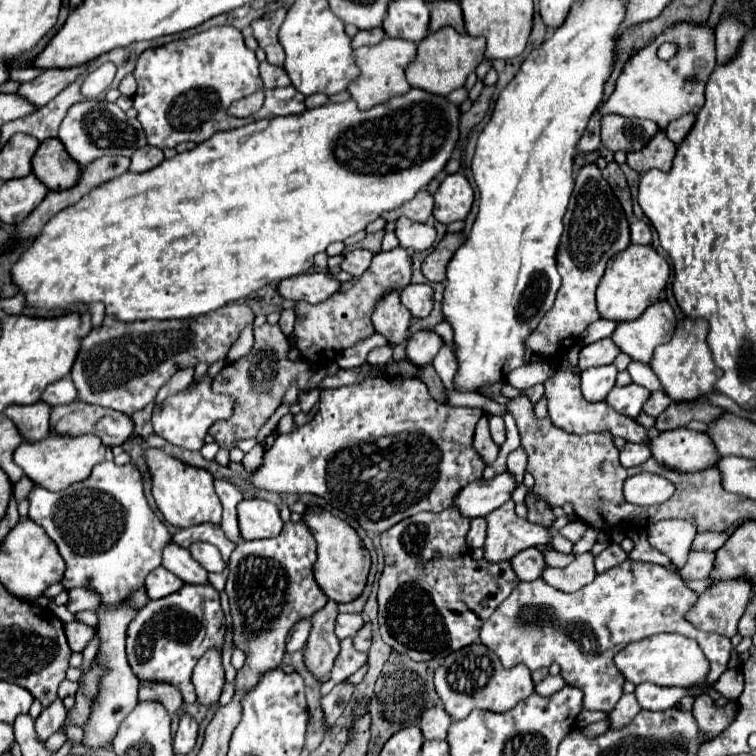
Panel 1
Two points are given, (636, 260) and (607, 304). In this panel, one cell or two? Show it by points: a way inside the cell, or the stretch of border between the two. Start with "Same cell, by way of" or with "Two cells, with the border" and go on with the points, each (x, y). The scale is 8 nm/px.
Same cell, by way of (617, 299), (606, 302)

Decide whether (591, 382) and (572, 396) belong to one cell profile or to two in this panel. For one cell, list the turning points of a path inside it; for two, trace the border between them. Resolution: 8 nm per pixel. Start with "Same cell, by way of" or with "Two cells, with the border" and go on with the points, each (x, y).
Two cells, with the border (580, 376), (582, 395), (584, 395), (584, 397), (588, 401), (591, 401), (592, 403), (597, 403), (606, 400)

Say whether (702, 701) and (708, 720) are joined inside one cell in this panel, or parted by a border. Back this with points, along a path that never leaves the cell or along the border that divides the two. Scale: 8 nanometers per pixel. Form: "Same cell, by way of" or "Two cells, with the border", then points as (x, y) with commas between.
Same cell, by way of (705, 711)

